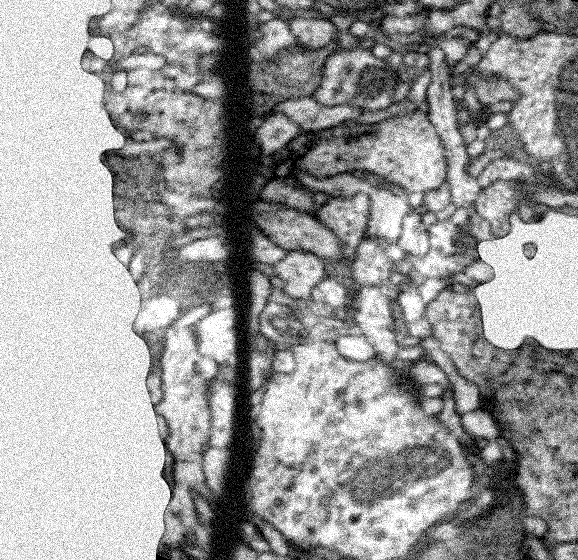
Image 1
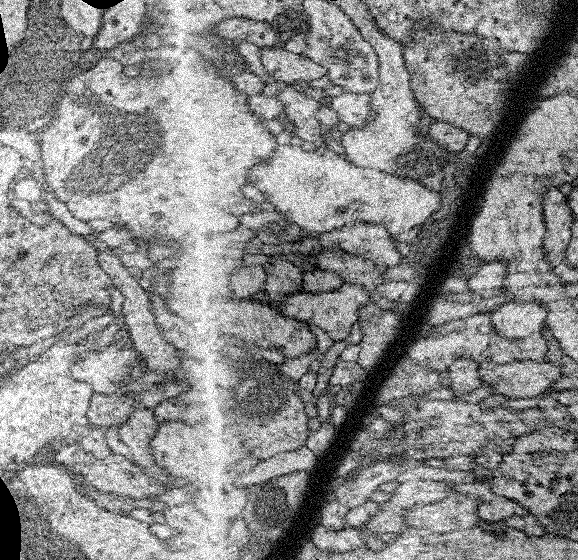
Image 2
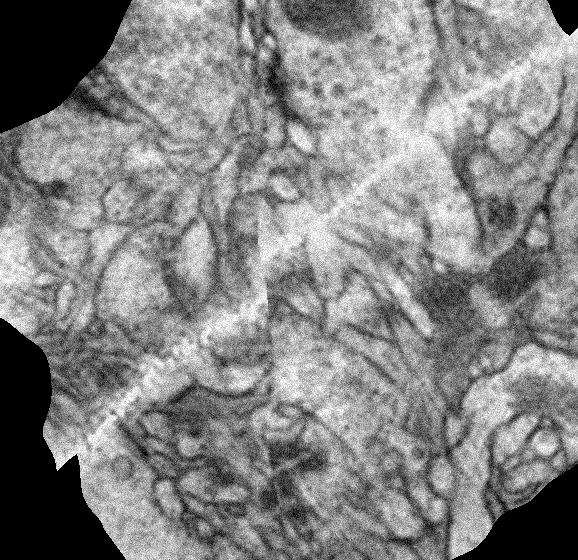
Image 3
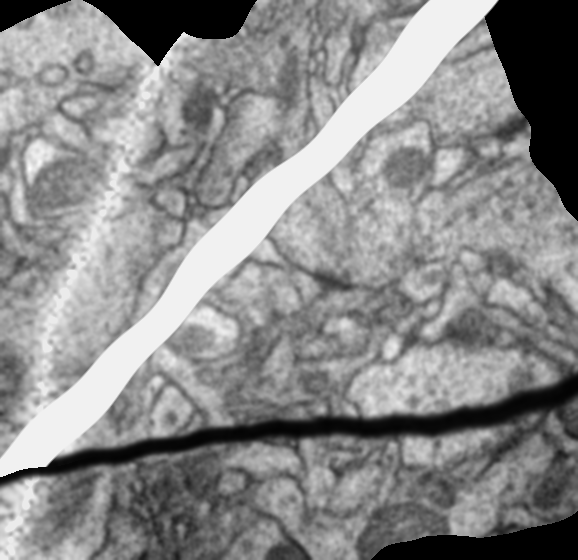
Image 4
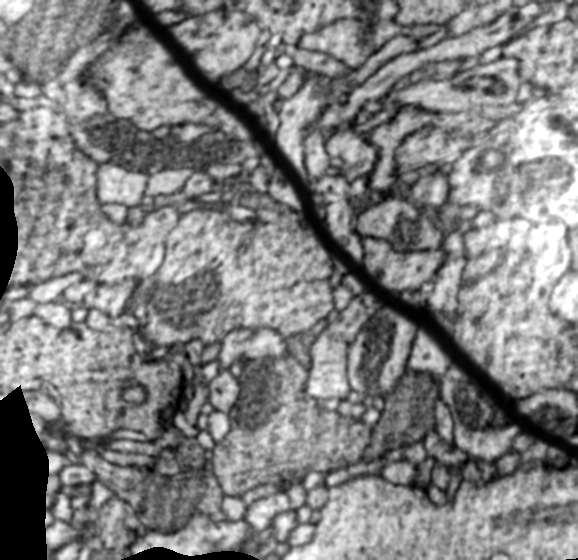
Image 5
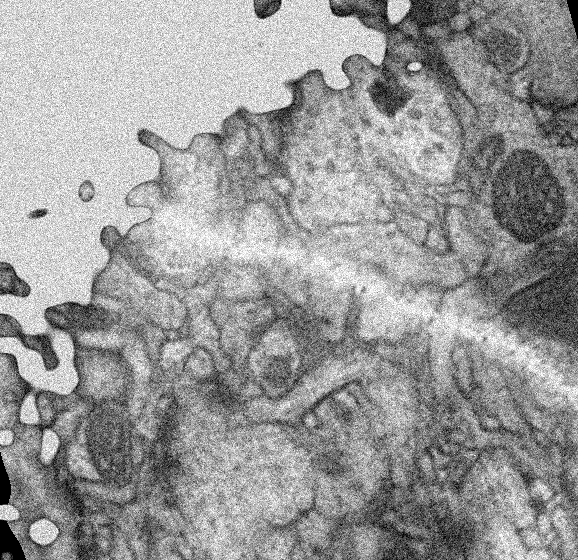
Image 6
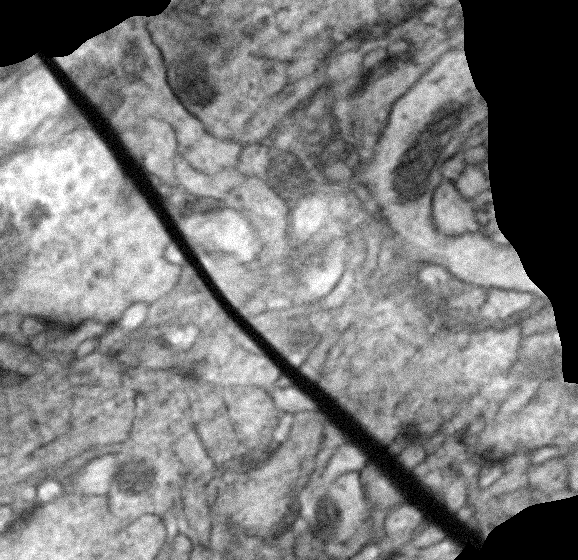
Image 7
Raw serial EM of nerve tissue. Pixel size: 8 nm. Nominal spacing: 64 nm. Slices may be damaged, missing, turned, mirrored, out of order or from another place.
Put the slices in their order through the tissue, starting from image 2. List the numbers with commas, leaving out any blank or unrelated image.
2, 3, 1, 7, 4, 6, 5

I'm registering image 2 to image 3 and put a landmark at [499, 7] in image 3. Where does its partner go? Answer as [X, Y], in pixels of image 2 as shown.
[235, 2]

